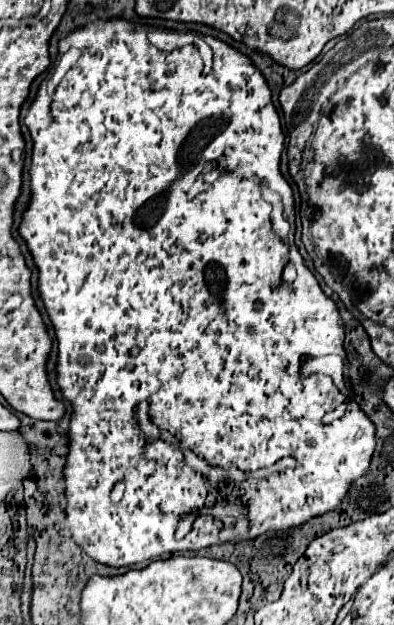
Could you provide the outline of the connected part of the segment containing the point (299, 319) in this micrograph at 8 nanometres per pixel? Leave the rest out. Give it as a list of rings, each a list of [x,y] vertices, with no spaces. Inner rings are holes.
[[[123,19],[89,23],[87,27],[69,33],[63,41],[59,42],[60,53],[74,47],[81,51],[81,57],[75,63],[75,67],[71,67],[65,73],[65,77],[61,79],[61,83],[55,87],[55,91],[51,95],[47,93],[45,83],[41,83],[39,93],[37,93],[35,101],[31,103],[29,113],[25,117],[25,125],[29,127],[31,137],[33,137],[31,203],[23,215],[19,233],[27,241],[29,251],[39,269],[41,299],[55,325],[55,333],[57,333],[57,341],[59,341],[57,383],[63,391],[63,397],[67,401],[71,401],[71,405],[73,405],[71,429],[69,429],[71,449],[69,449],[67,465],[65,465],[65,481],[69,483],[69,487],[67,487],[67,523],[69,523],[75,543],[95,563],[101,563],[107,567],[129,567],[129,565],[147,561],[151,557],[157,557],[161,553],[197,551],[197,549],[203,549],[209,545],[219,544],[219,532],[222,524],[218,520],[211,521],[210,515],[197,516],[191,533],[185,539],[179,539],[179,541],[175,539],[175,529],[177,529],[179,519],[185,517],[189,511],[197,511],[197,507],[205,507],[207,501],[210,501],[210,505],[213,500],[226,499],[231,503],[244,504],[249,511],[250,539],[254,539],[265,531],[271,531],[271,529],[289,529],[295,525],[301,525],[301,523],[305,523],[305,519],[311,519],[313,515],[333,511],[345,497],[349,483],[353,483],[357,477],[363,475],[363,471],[367,471],[369,459],[371,459],[373,447],[375,447],[375,427],[373,427],[373,423],[369,423],[369,419],[365,419],[365,415],[361,415],[359,409],[351,409],[351,413],[343,413],[339,419],[335,419],[329,425],[321,423],[321,415],[325,415],[325,411],[335,411],[343,403],[343,397],[337,391],[337,387],[329,375],[323,372],[313,373],[307,379],[299,375],[299,369],[301,369],[299,355],[307,355],[309,359],[313,359],[317,355],[341,355],[345,335],[343,335],[343,327],[339,323],[337,305],[321,291],[315,275],[305,267],[303,257],[299,255],[299,251],[293,243],[293,231],[295,231],[293,193],[291,193],[289,183],[283,179],[283,175],[279,171],[279,159],[281,159],[285,137],[281,131],[279,115],[271,103],[271,91],[269,91],[263,75],[249,61],[249,57],[241,55],[239,51],[235,51],[233,47],[229,47],[223,41],[217,41],[214,37],[198,33],[196,36],[203,45],[203,54],[194,44],[183,46],[183,49],[175,49],[173,53],[161,53],[159,49],[155,49],[149,43],[145,27],[141,27],[141,25],[133,25]],[[289,259],[293,261],[297,277],[293,279],[293,283],[283,283],[283,265]],[[143,399],[149,401],[151,417],[161,429],[173,431],[173,435],[183,443],[183,447],[189,447],[193,453],[199,453],[199,457],[205,457],[207,461],[211,461],[215,465],[221,465],[221,467],[233,465],[243,471],[257,471],[261,467],[269,467],[269,465],[277,463],[283,457],[295,457],[301,463],[301,467],[289,468],[277,475],[273,473],[264,481],[249,479],[249,481],[236,485],[228,484],[228,487],[222,481],[220,488],[223,494],[213,494],[212,496],[209,494],[209,487],[211,487],[209,481],[185,463],[181,447],[173,447],[165,441],[147,443],[147,437],[139,429],[137,411],[135,411],[139,401],[143,401]],[[121,480],[125,482],[125,497],[119,503],[113,503],[109,499],[109,493]]]

